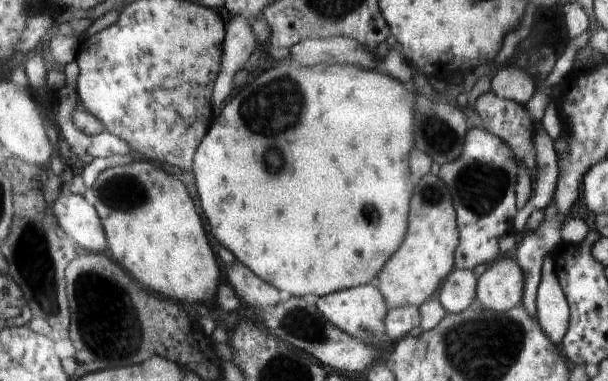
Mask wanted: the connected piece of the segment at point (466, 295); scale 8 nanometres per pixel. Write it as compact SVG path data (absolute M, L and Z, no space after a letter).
M453 268L438 295L446 313L463 312L475 300L476 286L477 279L472 270Z

